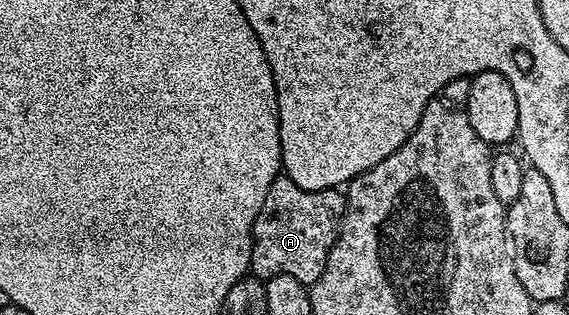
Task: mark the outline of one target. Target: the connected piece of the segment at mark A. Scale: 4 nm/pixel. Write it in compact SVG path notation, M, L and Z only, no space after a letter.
M286 174L275 177L265 194L265 202L261 202L261 210L253 222L251 231L251 266L250 271L256 277L267 278L289 274L289 278L297 278L297 282L305 285L316 284L325 270L325 262L329 258L329 250L339 237L339 226L343 222L345 196L339 188L326 188L310 192L301 190Z

